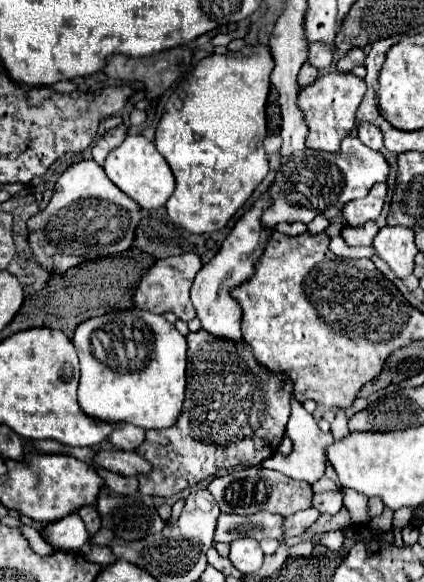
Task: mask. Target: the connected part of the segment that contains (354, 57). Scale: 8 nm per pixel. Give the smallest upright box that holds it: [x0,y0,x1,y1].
[336,47,366,73]

